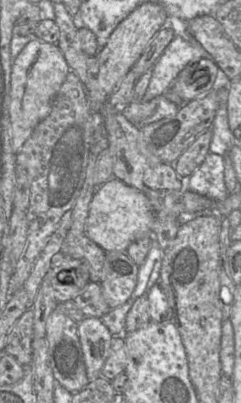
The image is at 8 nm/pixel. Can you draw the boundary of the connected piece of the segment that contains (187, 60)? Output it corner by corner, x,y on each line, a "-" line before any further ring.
175,36
152,67
153,73
143,100
161,96
189,64
211,55
193,38

